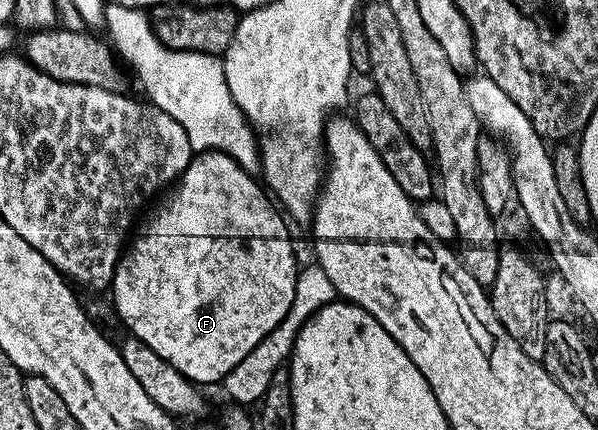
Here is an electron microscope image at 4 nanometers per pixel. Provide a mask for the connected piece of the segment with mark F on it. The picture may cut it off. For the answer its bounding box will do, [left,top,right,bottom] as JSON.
[111,151,299,387]

